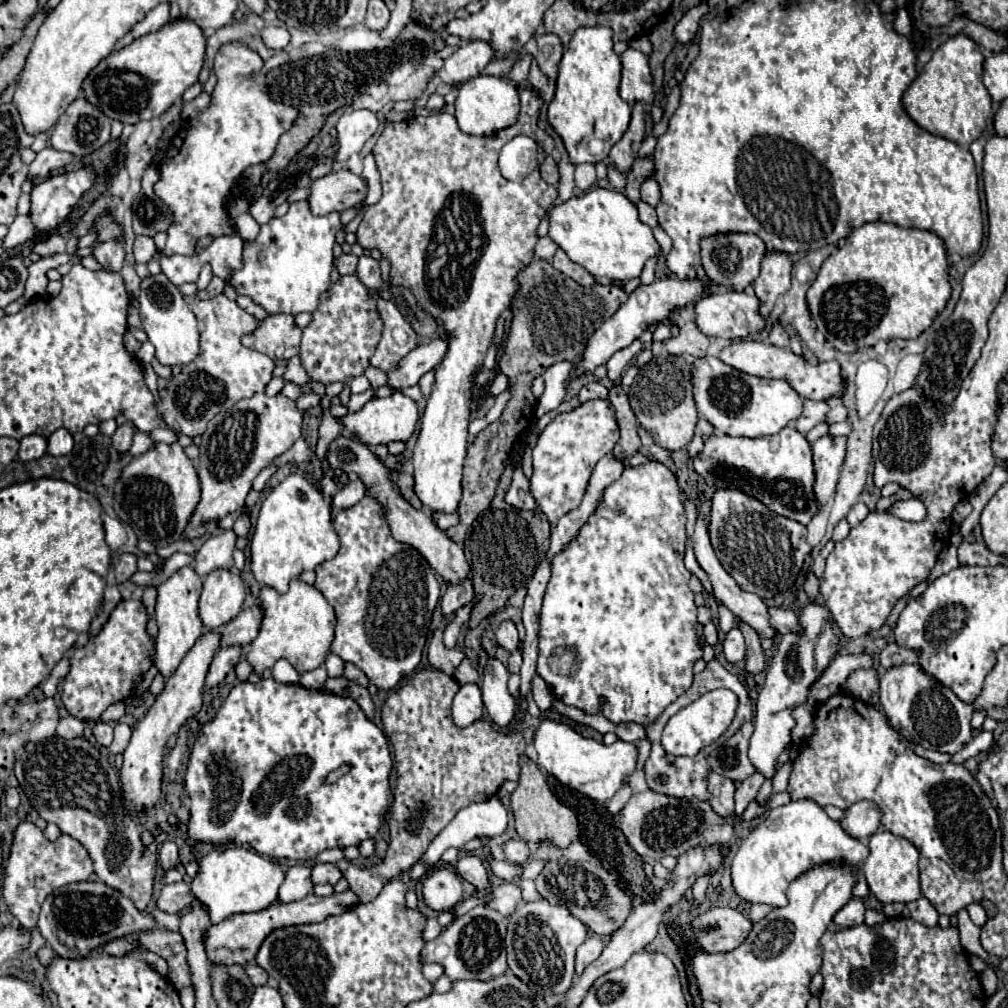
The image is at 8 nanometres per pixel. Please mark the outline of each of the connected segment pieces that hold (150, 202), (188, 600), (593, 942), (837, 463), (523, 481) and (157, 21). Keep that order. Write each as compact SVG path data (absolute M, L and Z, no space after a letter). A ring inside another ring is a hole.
M152 165L142 175L142 187L132 203L134 233L154 237L158 231L168 231L172 225L170 209L152 191Z
M192 567L178 569L172 577L156 587L156 623L158 623L158 637L156 637L156 667L164 677L170 677L184 655L194 647L196 639L202 635L200 631L200 617L196 615L198 597L200 597L202 579Z
M590 935L576 951L576 973L584 971L584 967L588 967L588 963L592 963L592 959L596 959L602 949L604 941L598 935Z
M824 435L812 443L814 455L814 497L824 505L836 491L838 473L846 455L846 437Z
M520 467L514 469L514 477L512 477L512 485L510 485L508 493L506 493L506 501L512 507L520 509L520 511L536 509L536 501L534 501L532 493L530 493L530 481L528 481L528 477L524 475L524 471Z
M162 3L158 7L154 7L140 23L136 23L118 43L114 49L122 49L126 45L130 45L134 39L142 37L142 35L148 35L148 33L154 33L158 29L162 29L166 23L170 21L170 3Z

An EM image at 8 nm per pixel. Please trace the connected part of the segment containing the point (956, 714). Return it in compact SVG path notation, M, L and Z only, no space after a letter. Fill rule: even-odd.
M902 665L886 671L880 681L880 703L892 729L896 729L910 743L942 753L958 753L972 739L972 705L960 701L948 687L936 683L918 665Z

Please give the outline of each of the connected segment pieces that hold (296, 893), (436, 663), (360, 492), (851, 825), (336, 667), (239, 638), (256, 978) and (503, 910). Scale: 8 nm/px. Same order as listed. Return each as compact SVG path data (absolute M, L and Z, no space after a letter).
M294 865L286 871L286 879L278 891L278 899L282 903L304 899L304 895L312 893L312 887L314 883L310 879L310 865Z
M438 629L428 645L428 661L434 669L444 671L446 675L454 675L456 667L464 659L464 653L458 649L448 649L442 643L442 629Z
M356 479L356 481L348 483L346 487L342 487L342 489L334 495L332 503L334 503L336 509L350 509L350 507L354 507L362 497L364 497L364 485Z
M856 801L848 809L844 809L840 825L848 835L866 841L880 829L880 811L874 803Z
M328 653L324 665L328 669L328 677L340 677L342 671L344 671L344 661L338 655L334 655L334 653Z
M260 607L244 609L232 623L226 623L220 629L220 647L230 647L230 645L240 645L246 647L252 643L252 639L260 631Z
M250 963L250 965L246 965L246 971L248 971L248 975L250 975L250 979L252 979L252 983L254 983L256 987L266 985L266 981L268 981L268 973L266 973L262 967Z
M504 883L490 891L488 907L498 911L504 917L508 917L516 909L518 903L520 903L520 889L516 883Z

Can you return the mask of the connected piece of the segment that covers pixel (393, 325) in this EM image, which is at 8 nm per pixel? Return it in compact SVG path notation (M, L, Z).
M372 291L372 295L376 295L378 299L378 311L384 321L384 333L370 363L374 367L380 367L382 371L390 371L400 363L402 357L406 357L416 347L416 331L394 303L380 299L376 291Z

